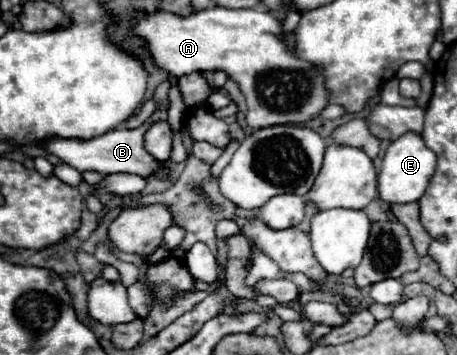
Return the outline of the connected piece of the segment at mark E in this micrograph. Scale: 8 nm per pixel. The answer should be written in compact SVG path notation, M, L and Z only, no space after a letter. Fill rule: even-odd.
M406 133L404 137L390 143L384 153L384 161L378 173L378 195L384 203L414 203L418 201L430 185L430 179L436 171L436 153L432 153L420 135Z

